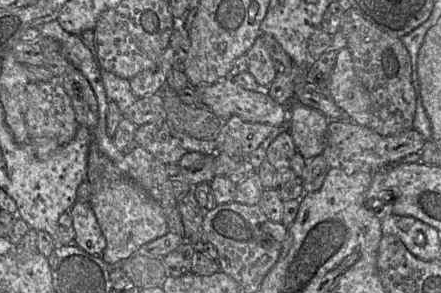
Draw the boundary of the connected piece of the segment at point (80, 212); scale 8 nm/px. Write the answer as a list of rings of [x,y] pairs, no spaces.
[[[77,201],[69,213],[75,230],[74,243],[91,255],[100,256],[106,247],[106,238],[91,205]]]

